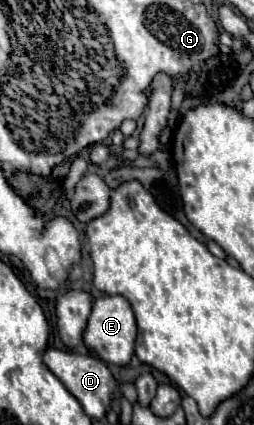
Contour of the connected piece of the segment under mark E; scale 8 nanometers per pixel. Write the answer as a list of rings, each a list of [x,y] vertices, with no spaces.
[[[104,295],[96,299],[92,305],[92,315],[84,331],[84,345],[90,355],[110,365],[128,365],[134,355],[136,333],[138,333],[138,327],[136,327],[136,319],[134,319],[130,303],[120,295]]]

